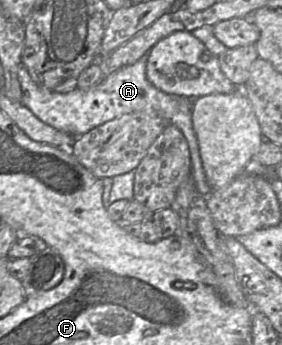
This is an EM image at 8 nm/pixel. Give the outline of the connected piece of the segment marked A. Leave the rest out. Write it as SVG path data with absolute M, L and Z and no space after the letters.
M147 55L132 65L118 69L106 76L99 84L88 88L59 93L38 87L23 68L21 104L27 107L43 123L77 138L107 121L124 114L143 112L161 116L176 125L184 134L190 151L190 176L197 191L203 196L211 192L200 158L199 146L192 125L192 105L190 98L164 93L153 86L146 77Z

